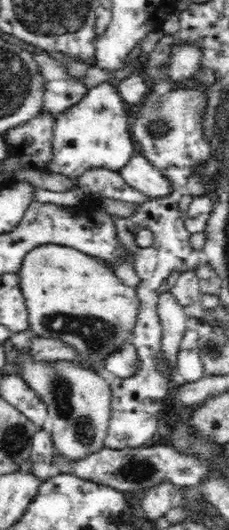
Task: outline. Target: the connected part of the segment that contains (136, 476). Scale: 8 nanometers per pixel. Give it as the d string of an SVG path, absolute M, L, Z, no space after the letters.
M168 444L154 445L145 448L125 449L114 451L102 448L98 452L92 452L80 460L69 460L62 454L56 454L52 458L51 466L58 469L58 473L69 473L82 477L88 481L100 485L107 485L114 489L119 489L122 493L130 491L145 491L152 486L170 480L176 484L177 488L196 488L206 476L208 476L208 463L200 463L192 457L178 455L172 446Z

